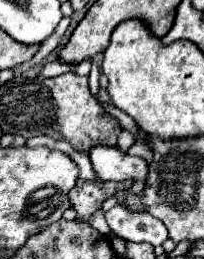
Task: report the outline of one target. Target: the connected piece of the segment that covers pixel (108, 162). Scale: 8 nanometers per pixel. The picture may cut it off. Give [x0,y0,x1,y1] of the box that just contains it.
[90,145,148,181]

